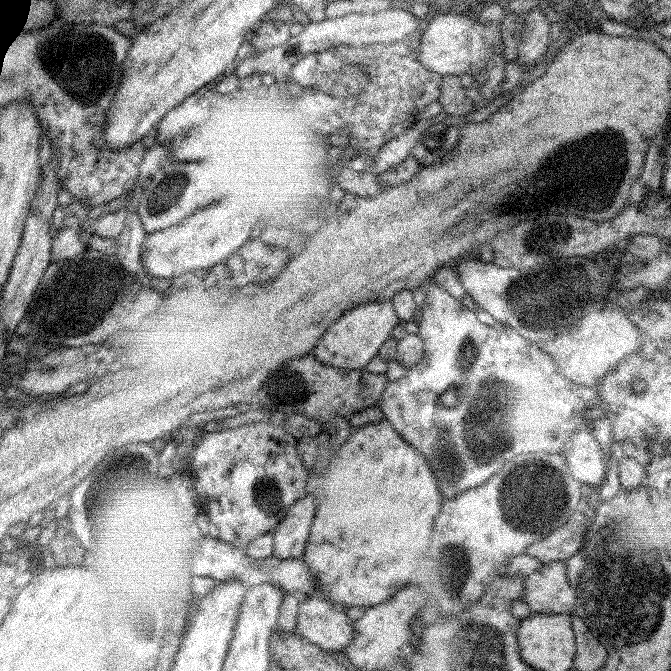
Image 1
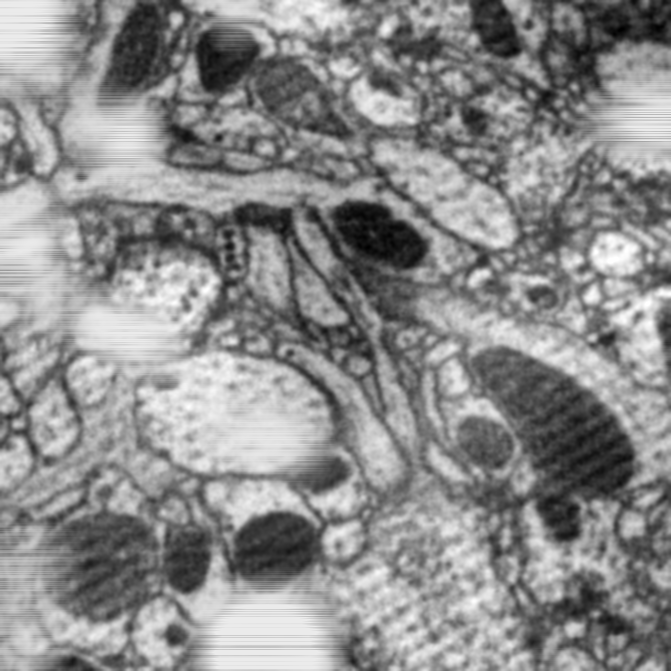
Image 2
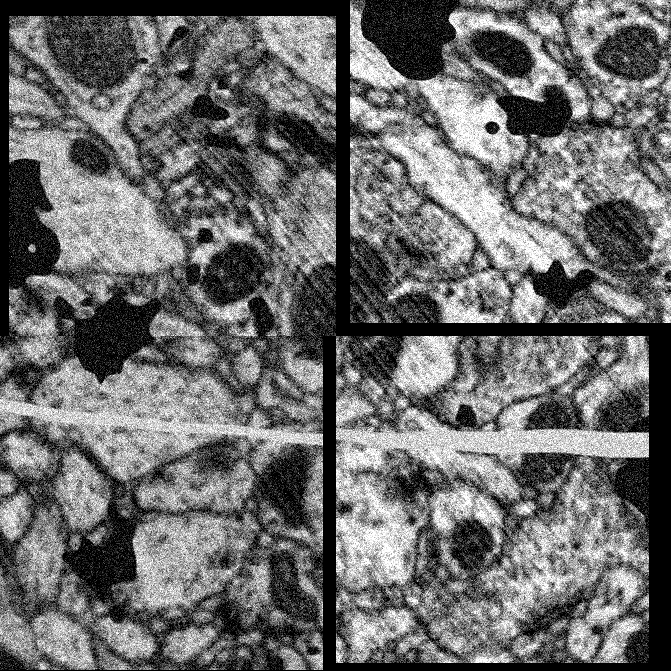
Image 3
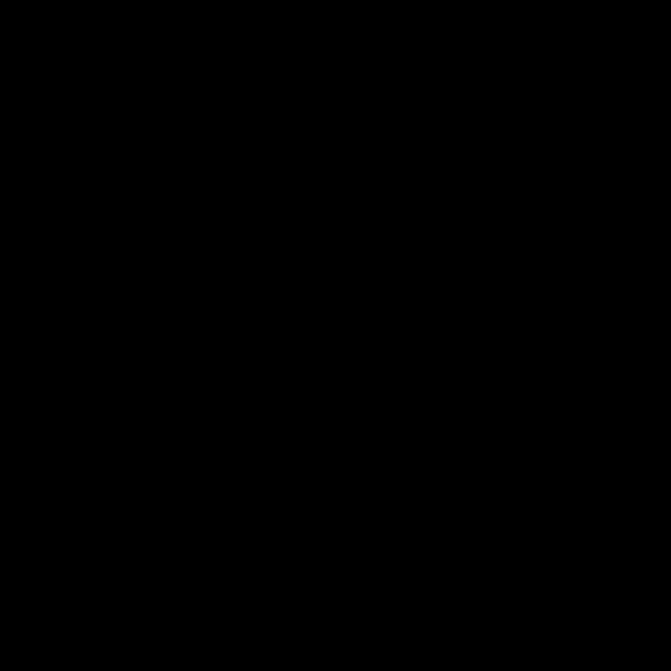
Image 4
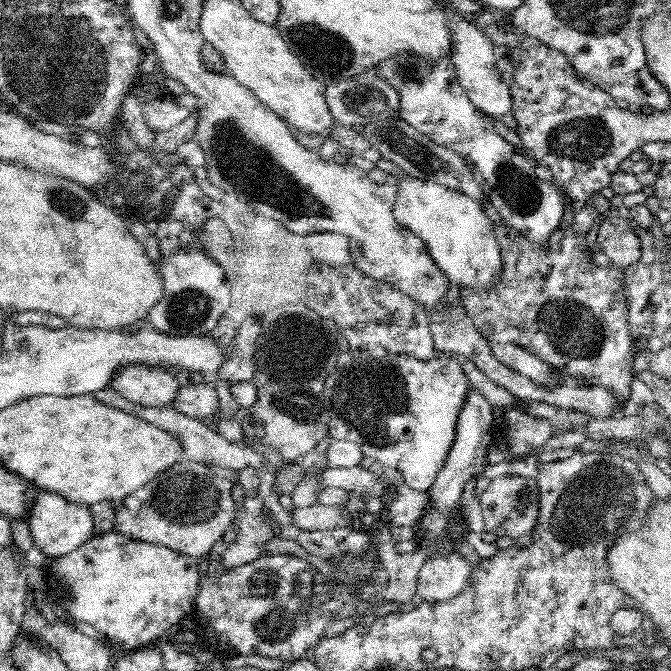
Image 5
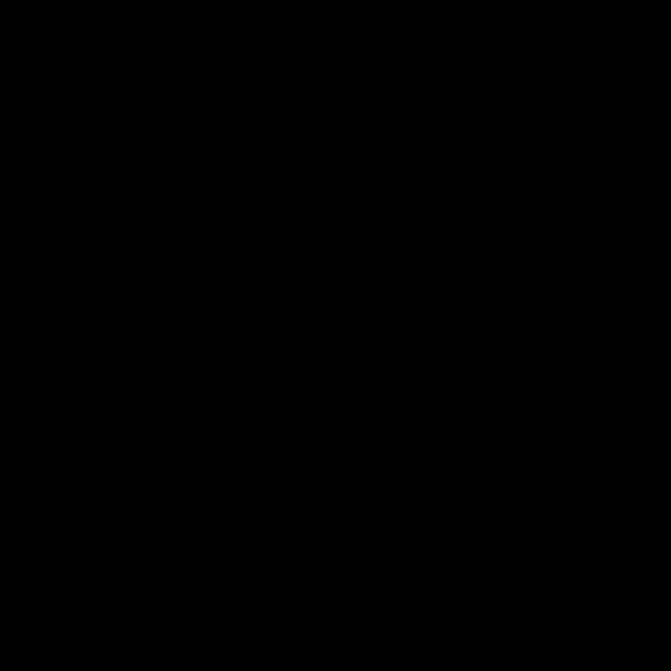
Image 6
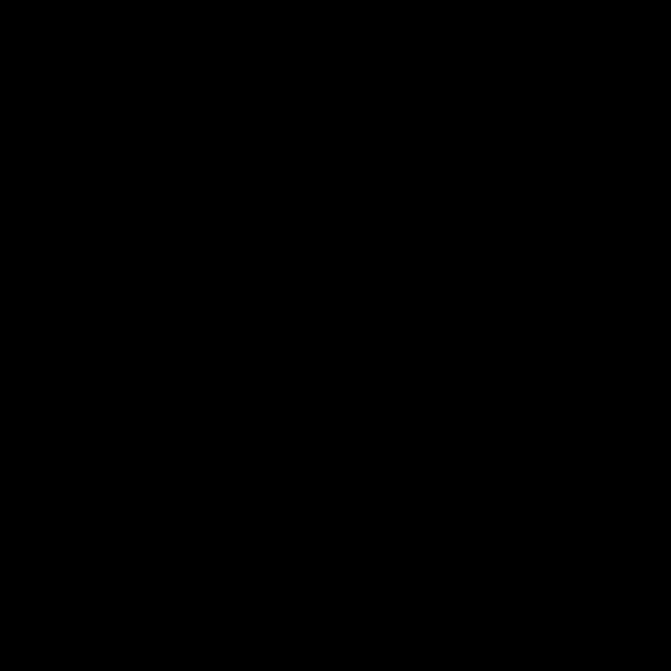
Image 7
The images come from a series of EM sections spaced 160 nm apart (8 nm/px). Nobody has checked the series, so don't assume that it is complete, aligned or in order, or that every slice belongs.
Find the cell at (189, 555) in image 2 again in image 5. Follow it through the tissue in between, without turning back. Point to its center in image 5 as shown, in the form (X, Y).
(140, 668)

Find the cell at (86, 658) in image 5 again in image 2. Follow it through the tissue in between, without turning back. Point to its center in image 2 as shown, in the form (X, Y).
(161, 634)

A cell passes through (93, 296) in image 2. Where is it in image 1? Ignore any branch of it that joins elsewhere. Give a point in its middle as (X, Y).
(291, 538)

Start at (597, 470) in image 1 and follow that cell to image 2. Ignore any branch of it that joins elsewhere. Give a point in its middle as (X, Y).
(340, 541)

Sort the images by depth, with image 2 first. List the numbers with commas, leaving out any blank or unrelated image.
2, 1, 3, 5

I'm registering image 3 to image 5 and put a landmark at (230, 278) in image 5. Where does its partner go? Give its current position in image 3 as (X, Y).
(274, 239)

